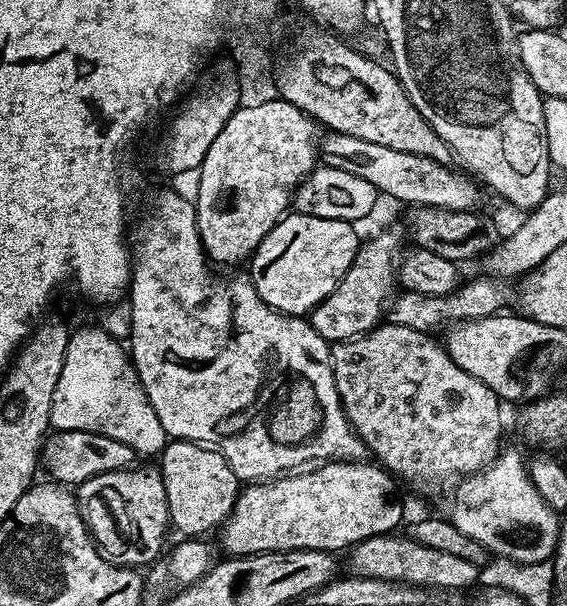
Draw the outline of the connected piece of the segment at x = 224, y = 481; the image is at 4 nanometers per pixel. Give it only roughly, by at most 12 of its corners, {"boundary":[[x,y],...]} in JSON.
{"boundary":[[166,441],[159,455],[172,529],[216,531],[239,479],[200,442]]}

